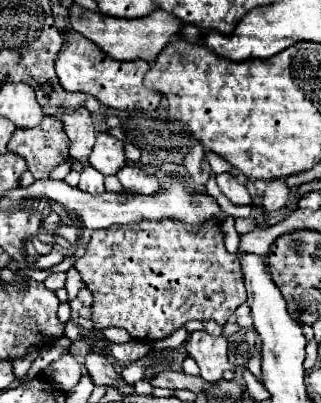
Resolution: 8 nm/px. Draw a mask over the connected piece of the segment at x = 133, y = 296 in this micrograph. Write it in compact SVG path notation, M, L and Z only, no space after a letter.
M181 222L115 224L107 230L93 232L85 254L75 262L75 268L93 294L91 320L95 322L95 328L125 328L137 340L167 338L189 320L215 320L223 326L237 306L247 300L241 268L237 260L233 260L233 254L225 250L221 228L201 228L201 232L193 232L193 228L185 228Z

